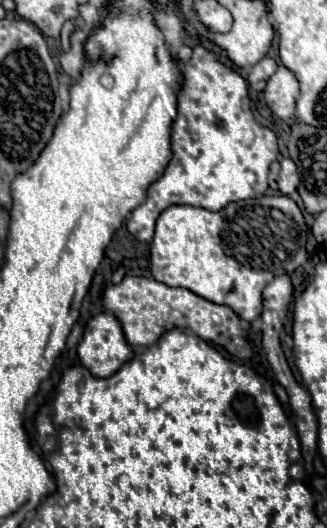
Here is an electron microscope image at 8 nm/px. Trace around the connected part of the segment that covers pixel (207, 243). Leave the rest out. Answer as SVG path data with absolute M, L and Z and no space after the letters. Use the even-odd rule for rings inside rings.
M261 196L253 200L241 200L225 206L219 212L209 212L193 206L169 206L155 226L155 236L149 254L149 274L153 280L167 286L181 286L197 296L225 304L231 292L239 292L239 316L245 322L253 322L261 314L261 292L279 274L293 272L309 260L305 248L307 224L295 200L289 196Z

